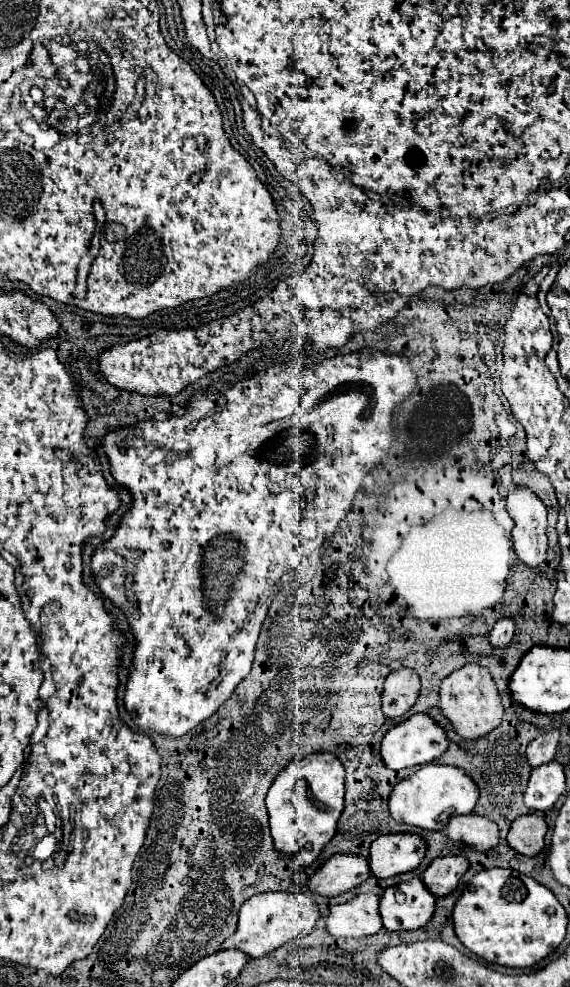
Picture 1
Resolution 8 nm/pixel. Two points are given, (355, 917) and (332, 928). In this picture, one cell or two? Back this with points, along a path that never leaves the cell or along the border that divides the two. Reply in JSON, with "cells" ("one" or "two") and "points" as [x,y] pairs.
{"cells":"one","points":[[344,923]]}

